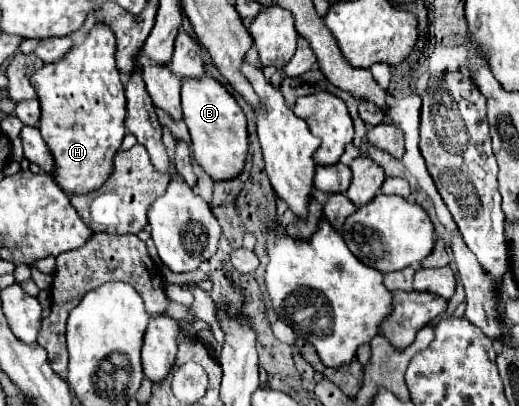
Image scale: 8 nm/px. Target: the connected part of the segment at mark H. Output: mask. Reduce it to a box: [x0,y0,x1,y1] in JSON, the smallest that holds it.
[30,22,126,194]

